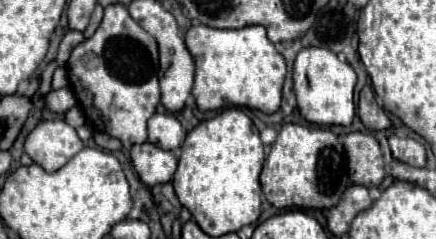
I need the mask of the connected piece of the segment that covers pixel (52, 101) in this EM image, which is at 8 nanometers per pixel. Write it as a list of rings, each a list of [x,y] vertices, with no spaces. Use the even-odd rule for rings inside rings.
[[[70,88],[52,90],[46,94],[46,104],[52,112],[68,112],[76,104],[76,96]]]

